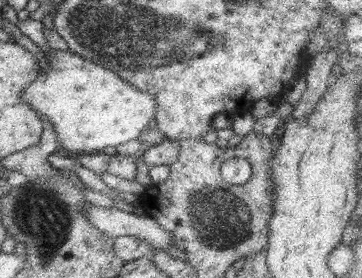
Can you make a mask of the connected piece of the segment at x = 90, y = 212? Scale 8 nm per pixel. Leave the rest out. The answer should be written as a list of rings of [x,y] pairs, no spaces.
[[[88,204],[84,209],[86,219],[96,227],[98,231],[112,237],[138,237],[151,245],[151,250],[162,250],[168,252],[172,246],[174,234],[162,229],[154,219],[148,215],[136,216],[126,211],[120,211],[117,208],[106,209]]]

